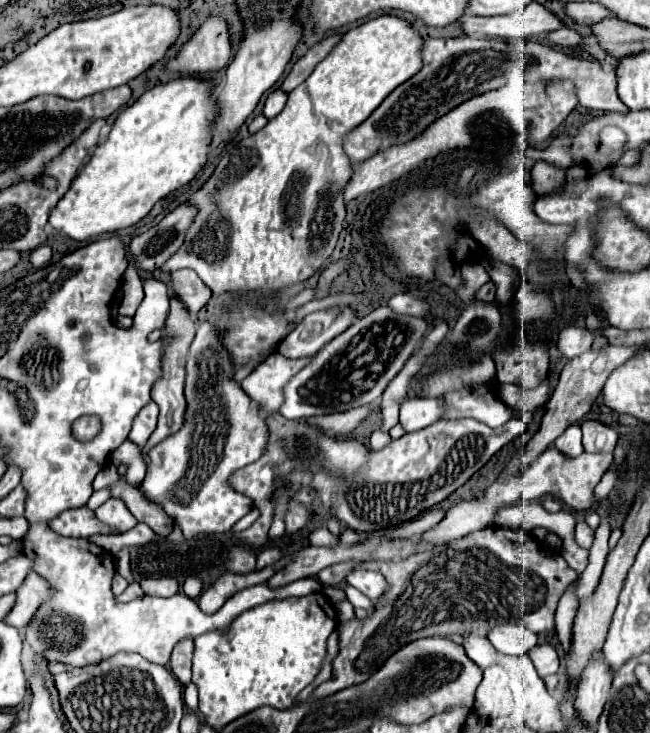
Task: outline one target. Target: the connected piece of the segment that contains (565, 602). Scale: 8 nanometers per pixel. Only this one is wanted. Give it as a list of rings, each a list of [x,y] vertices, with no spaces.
[[[568,592],[566,598],[560,598],[558,610],[556,610],[556,634],[560,638],[560,644],[564,648],[564,654],[570,654],[572,646],[572,628],[574,628],[574,596]]]

